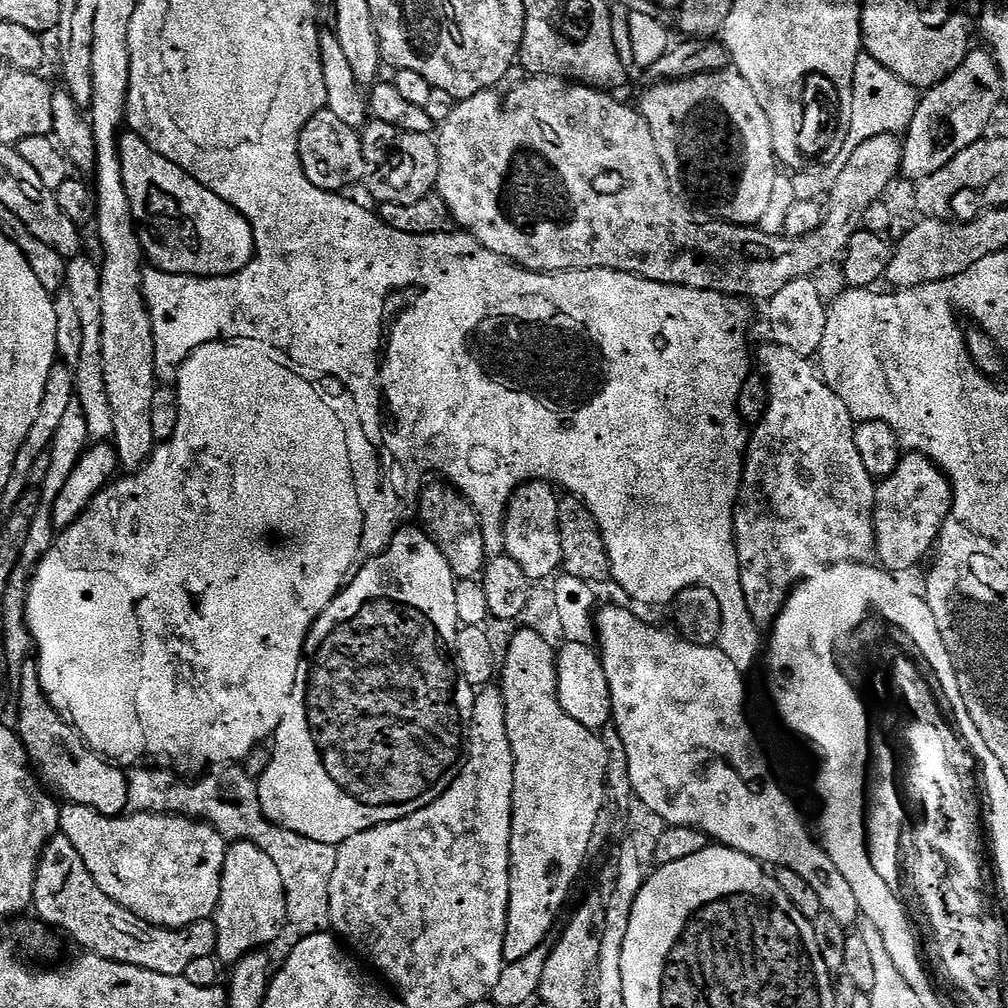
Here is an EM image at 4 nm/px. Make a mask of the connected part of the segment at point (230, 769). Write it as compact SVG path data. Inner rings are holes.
M160 766L144 767L137 767L133 771L137 772L128 776L128 807L132 812L190 816L193 820L203 820L217 828L224 835L225 841L248 841L266 850L266 854L278 862L284 889L288 891L288 914L294 924L296 920L300 934L313 936L316 933L327 933L331 929L330 882L334 878L337 849L331 844L299 836L268 819L262 810L260 785L244 766L224 766L193 780Z

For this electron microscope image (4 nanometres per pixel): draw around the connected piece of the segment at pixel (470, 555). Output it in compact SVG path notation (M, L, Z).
M444 482L439 483L429 483L420 492L419 523L438 546L438 550L442 550L446 562L450 562L450 570L457 581L475 580L483 573L490 559L484 540L484 530L480 527L480 518L472 509L472 503L462 493L457 492L455 487Z

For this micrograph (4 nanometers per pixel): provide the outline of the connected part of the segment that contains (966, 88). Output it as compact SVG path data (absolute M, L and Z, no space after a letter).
M969 51L966 59L948 75L941 84L935 84L933 88L927 89L919 97L916 113L910 122L908 131L902 140L904 158L900 163L903 179L919 182L938 174L946 162L954 162L962 150L974 146L974 142L985 139L988 123L1000 104L1000 99L1006 96L1006 89L1002 86L1002 74L996 69L996 60L991 51L984 52Z

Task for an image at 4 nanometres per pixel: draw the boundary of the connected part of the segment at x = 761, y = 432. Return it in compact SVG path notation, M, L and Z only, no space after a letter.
M767 342L760 349L755 349L754 360L764 371L763 379L768 379L767 387L770 389L770 397L762 419L755 425L748 442L748 454L744 462L744 482L738 507L736 509L736 549L740 558L740 577L742 588L746 594L746 604L750 606L750 612L757 624L761 626L771 625L780 617L784 603L788 601L793 588L805 578L813 575L817 570L823 570L833 564L872 564L877 559L876 555L876 484L874 477L868 473L866 466L862 466L862 454L858 454L858 442L856 441L857 421L852 419L850 410L834 390L824 383L817 365L807 356L794 354L794 350L786 350L781 344Z

